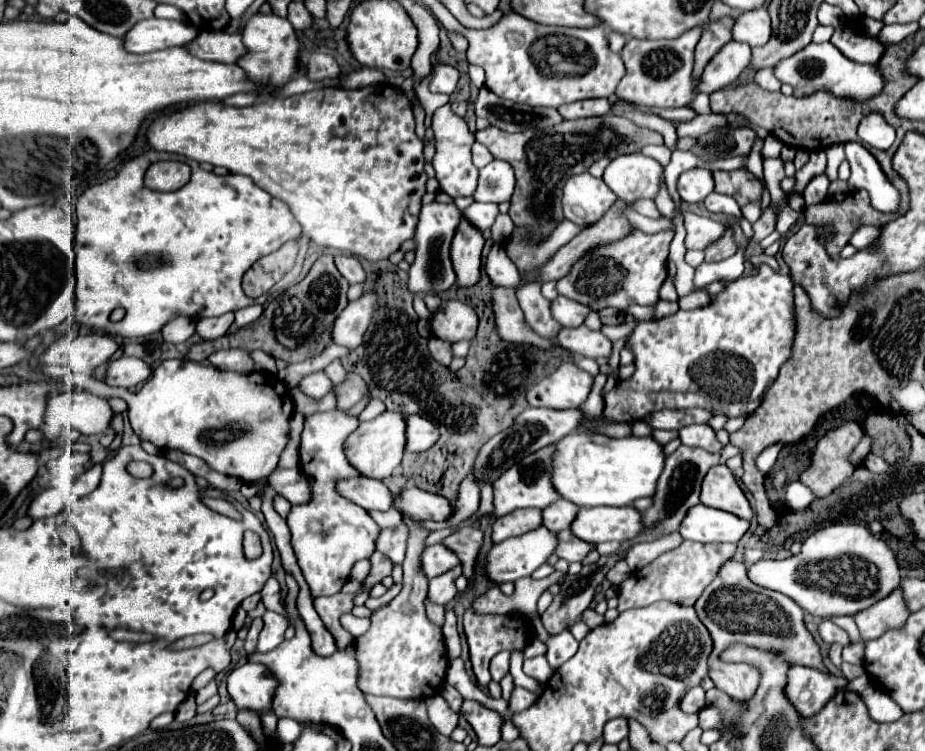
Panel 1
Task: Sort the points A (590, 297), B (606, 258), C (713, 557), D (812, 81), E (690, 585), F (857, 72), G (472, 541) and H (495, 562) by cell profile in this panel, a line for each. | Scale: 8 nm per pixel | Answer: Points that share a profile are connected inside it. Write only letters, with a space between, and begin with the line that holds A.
A B
C E
D F
G
H

